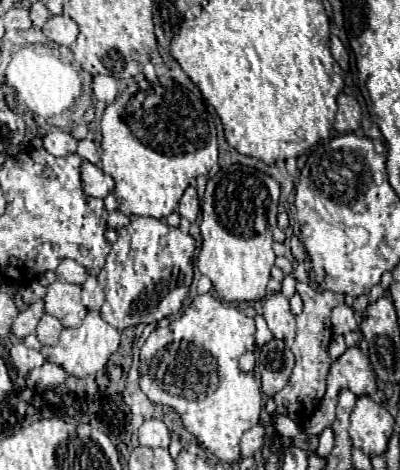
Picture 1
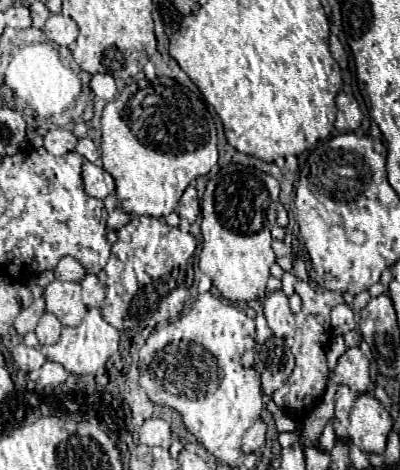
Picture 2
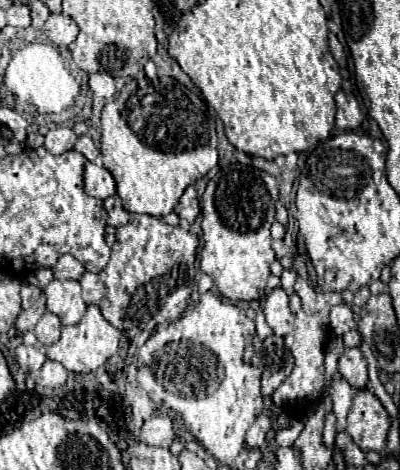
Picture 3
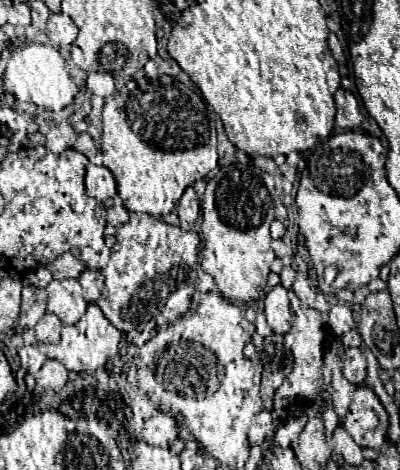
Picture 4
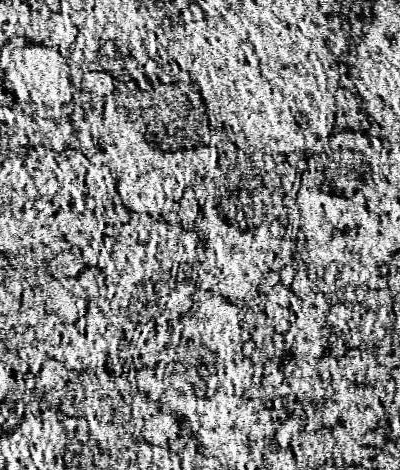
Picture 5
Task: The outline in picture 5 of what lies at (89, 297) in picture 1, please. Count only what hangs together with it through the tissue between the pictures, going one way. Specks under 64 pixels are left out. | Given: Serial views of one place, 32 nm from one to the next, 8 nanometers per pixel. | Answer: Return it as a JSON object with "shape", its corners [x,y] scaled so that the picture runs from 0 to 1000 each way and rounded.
{"shape":[[[205,570],[190,587],[205,621],[210,621],[210,634],[230,634],[245,626],[250,609],[255,609],[255,579],[245,570]]]}

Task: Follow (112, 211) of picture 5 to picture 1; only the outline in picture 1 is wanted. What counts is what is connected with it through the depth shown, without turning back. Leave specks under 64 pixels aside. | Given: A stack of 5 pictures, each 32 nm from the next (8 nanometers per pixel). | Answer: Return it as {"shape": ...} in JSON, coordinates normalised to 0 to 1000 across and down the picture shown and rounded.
{"shape":[[[290,447],[290,451],[280,451],[270,460],[270,485],[280,485],[280,489],[300,489],[300,485],[310,485],[320,477],[325,477],[325,464],[315,455],[305,455],[300,447]]]}

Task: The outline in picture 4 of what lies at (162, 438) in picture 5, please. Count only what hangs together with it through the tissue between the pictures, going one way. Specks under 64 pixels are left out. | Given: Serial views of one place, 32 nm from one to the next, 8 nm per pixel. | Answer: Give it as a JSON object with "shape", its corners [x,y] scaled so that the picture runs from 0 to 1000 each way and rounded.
{"shape":[[[385,881],[380,889],[370,889],[355,906],[355,923],[350,932],[365,940],[365,945],[380,945],[380,949],[400,949],[400,953],[420,953],[440,932],[445,932],[445,919],[440,919],[440,902],[425,885],[415,881]]]}

